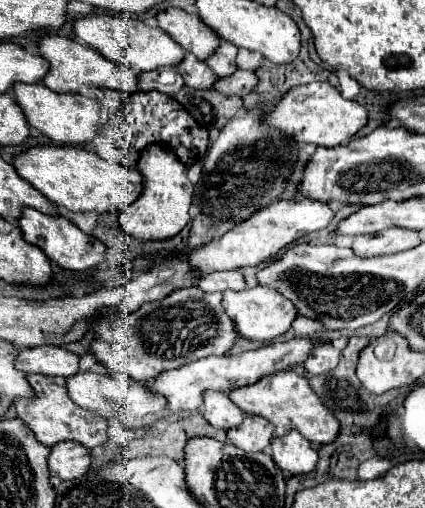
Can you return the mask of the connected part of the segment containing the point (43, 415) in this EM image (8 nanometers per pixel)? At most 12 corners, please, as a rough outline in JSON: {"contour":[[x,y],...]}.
{"contour":[[30,374],[18,417],[42,445],[106,443],[108,423],[74,405],[65,378]]}

